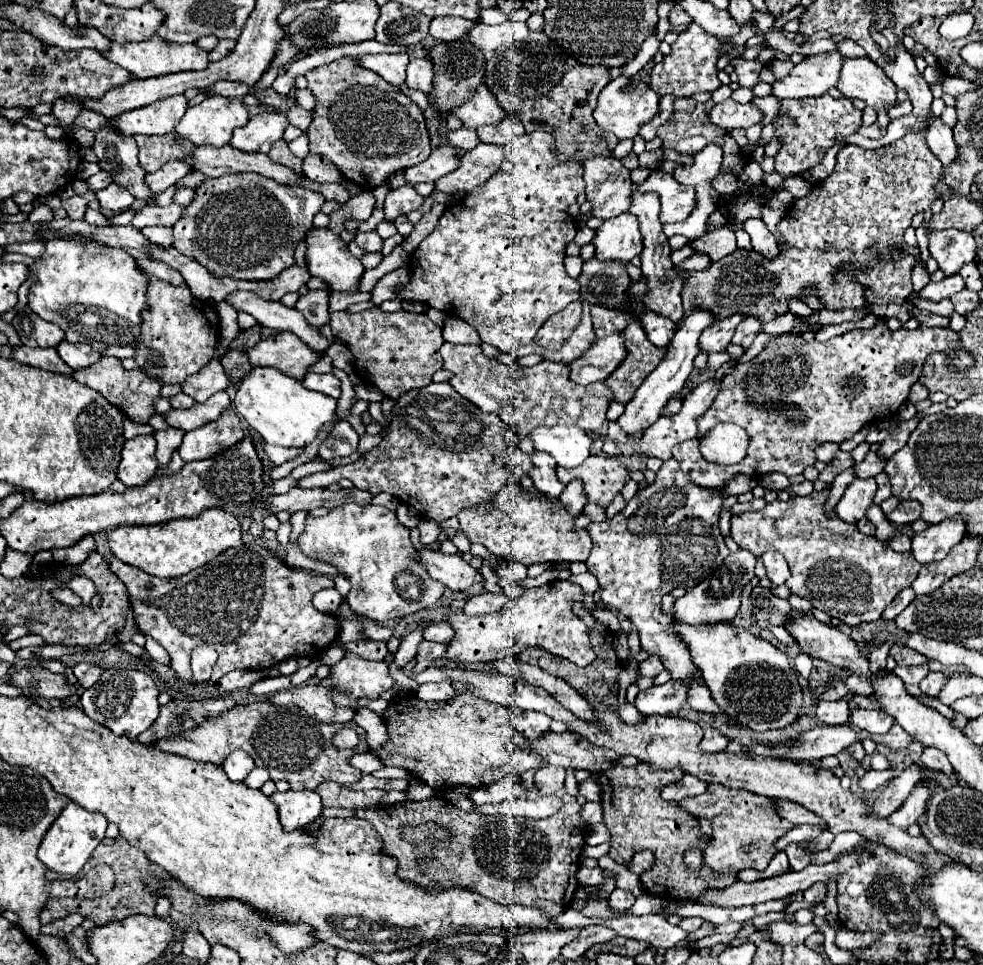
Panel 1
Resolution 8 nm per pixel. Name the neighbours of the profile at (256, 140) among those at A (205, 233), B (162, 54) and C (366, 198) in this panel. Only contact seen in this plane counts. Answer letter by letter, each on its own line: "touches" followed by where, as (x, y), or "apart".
A: apart
B: apart
C: apart

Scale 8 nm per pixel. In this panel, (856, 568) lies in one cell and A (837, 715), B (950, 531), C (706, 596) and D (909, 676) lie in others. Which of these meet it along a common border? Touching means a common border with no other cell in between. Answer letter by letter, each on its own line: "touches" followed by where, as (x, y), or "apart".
A: apart
B: touches (915, 558)
C: touches (750, 551)
D: apart

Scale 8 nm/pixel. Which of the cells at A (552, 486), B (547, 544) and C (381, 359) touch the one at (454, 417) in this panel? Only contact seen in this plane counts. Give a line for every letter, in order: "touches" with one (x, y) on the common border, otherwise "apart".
A: touches (532, 463)
B: touches (502, 488)
C: touches (414, 388)

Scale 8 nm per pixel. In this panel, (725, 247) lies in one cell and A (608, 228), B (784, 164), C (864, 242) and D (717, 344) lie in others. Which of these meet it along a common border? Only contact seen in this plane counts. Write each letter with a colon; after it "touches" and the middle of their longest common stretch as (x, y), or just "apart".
A: apart
B: apart
C: touches (725, 255)
D: apart

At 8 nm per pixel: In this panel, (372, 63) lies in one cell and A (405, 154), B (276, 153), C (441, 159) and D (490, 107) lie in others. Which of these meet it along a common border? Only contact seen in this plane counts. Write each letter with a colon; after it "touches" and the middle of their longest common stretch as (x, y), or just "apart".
A: touches (376, 73)
B: apart
C: apart
D: apart

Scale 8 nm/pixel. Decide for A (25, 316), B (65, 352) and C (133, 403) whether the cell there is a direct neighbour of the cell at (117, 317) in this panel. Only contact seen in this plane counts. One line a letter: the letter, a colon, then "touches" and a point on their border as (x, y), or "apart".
A: touches (46, 320)
B: touches (85, 343)
C: touches (112, 356)

